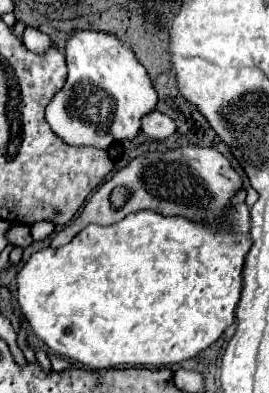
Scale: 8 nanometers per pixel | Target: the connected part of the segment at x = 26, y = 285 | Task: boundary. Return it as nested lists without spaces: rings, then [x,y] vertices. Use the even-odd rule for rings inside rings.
[[[244,203],[235,204],[231,208],[233,212],[227,218],[225,226],[219,226],[217,232],[213,228],[205,228],[203,224],[193,224],[181,216],[161,216],[153,210],[141,210],[135,214],[125,216],[121,222],[117,224],[109,224],[109,226],[97,226],[97,224],[89,224],[85,226],[69,244],[61,246],[61,248],[43,248],[35,254],[31,254],[31,258],[21,266],[21,270],[17,272],[17,304],[29,324],[29,330],[43,340],[53,354],[67,358],[69,362],[77,362],[83,364],[87,370],[103,370],[103,368],[115,368],[121,364],[133,364],[133,366],[159,366],[159,364],[177,364],[183,362],[187,358],[193,358],[195,354],[199,354],[203,348],[211,346],[227,326],[233,324],[233,314],[235,314],[235,306],[239,302],[239,294],[243,288],[243,278],[241,278],[241,268],[243,268],[243,260],[245,254],[251,248],[251,238],[249,238],[250,230],[250,211],[249,206]]]

